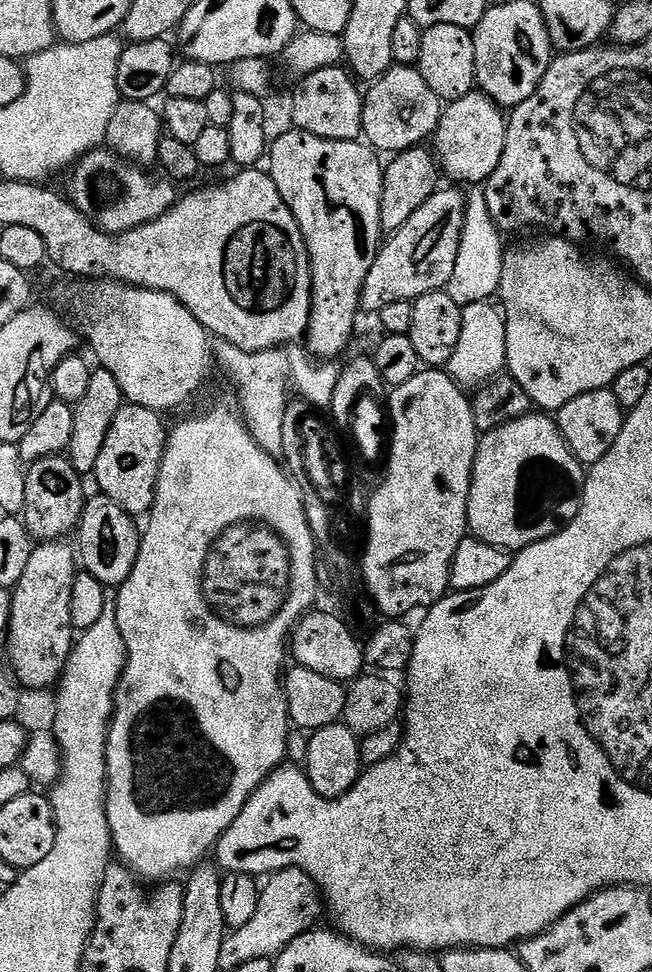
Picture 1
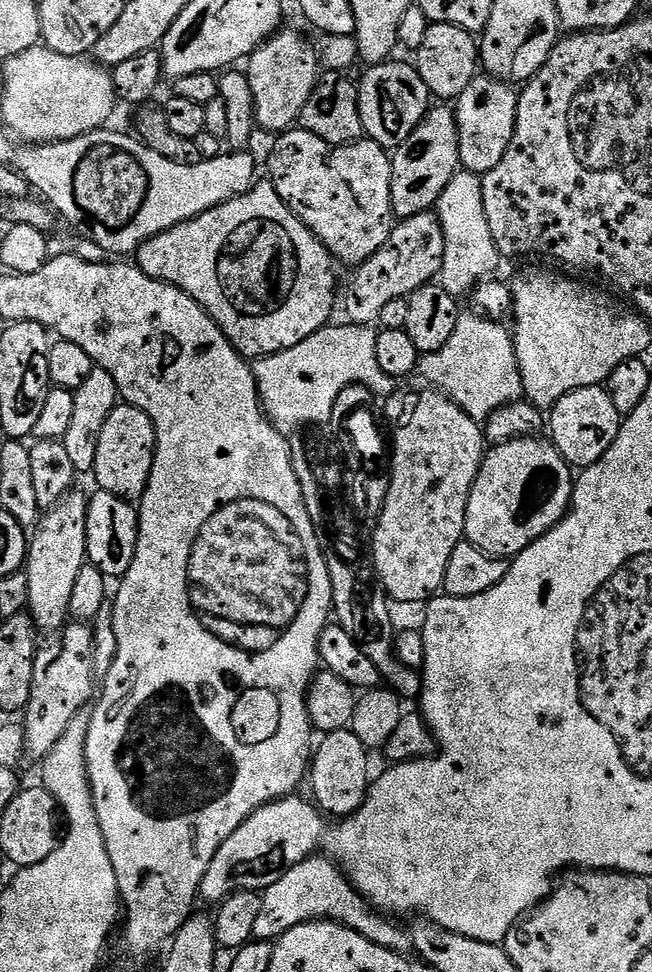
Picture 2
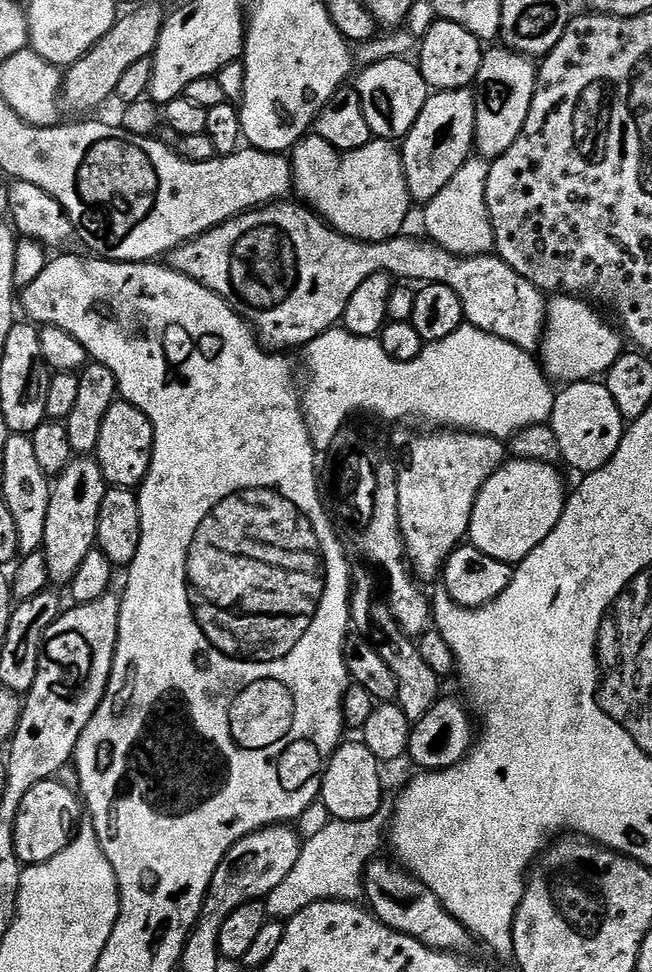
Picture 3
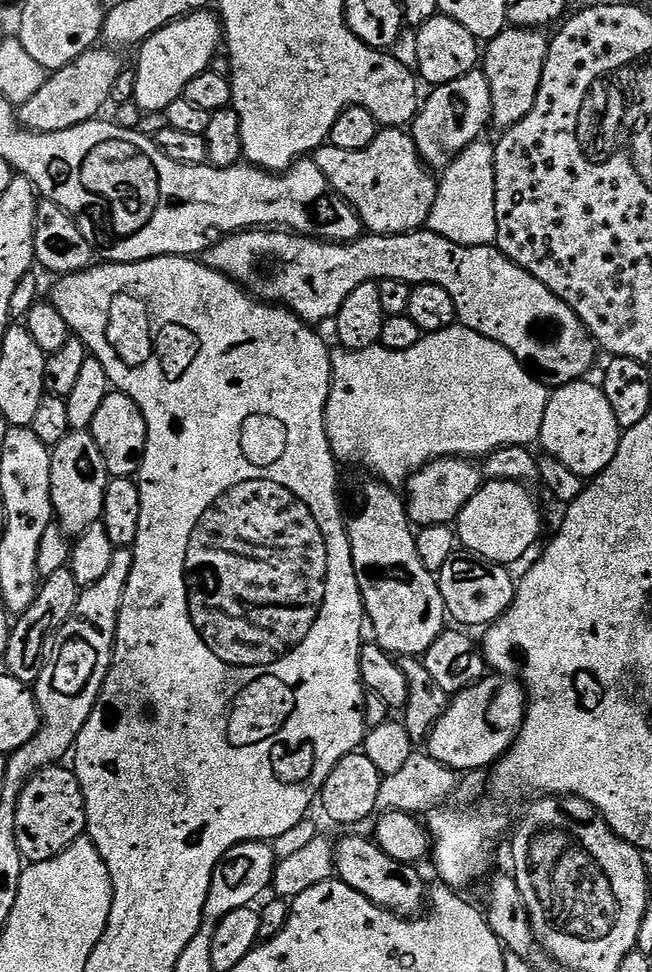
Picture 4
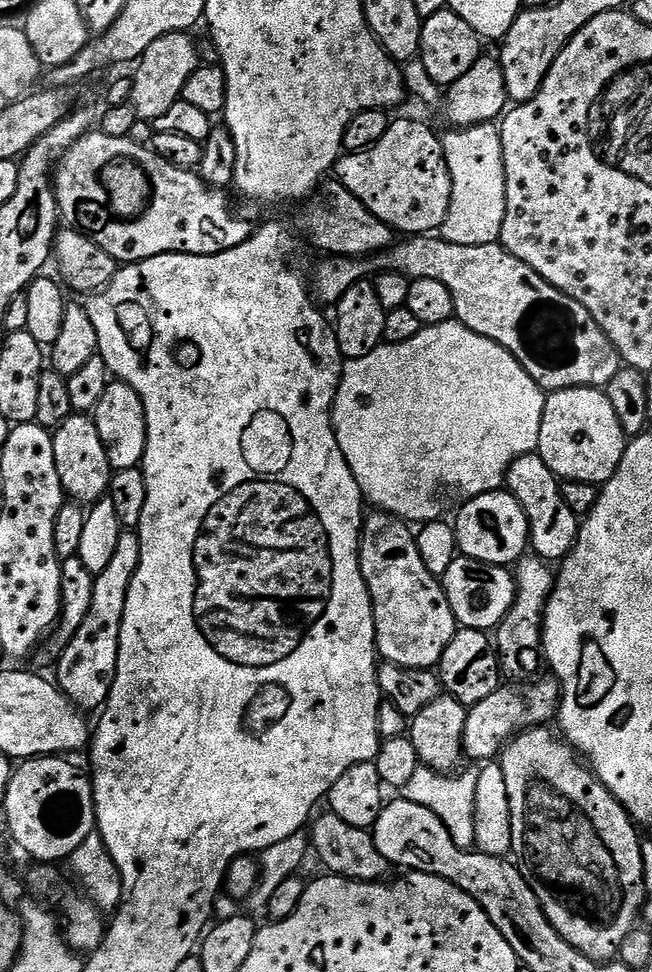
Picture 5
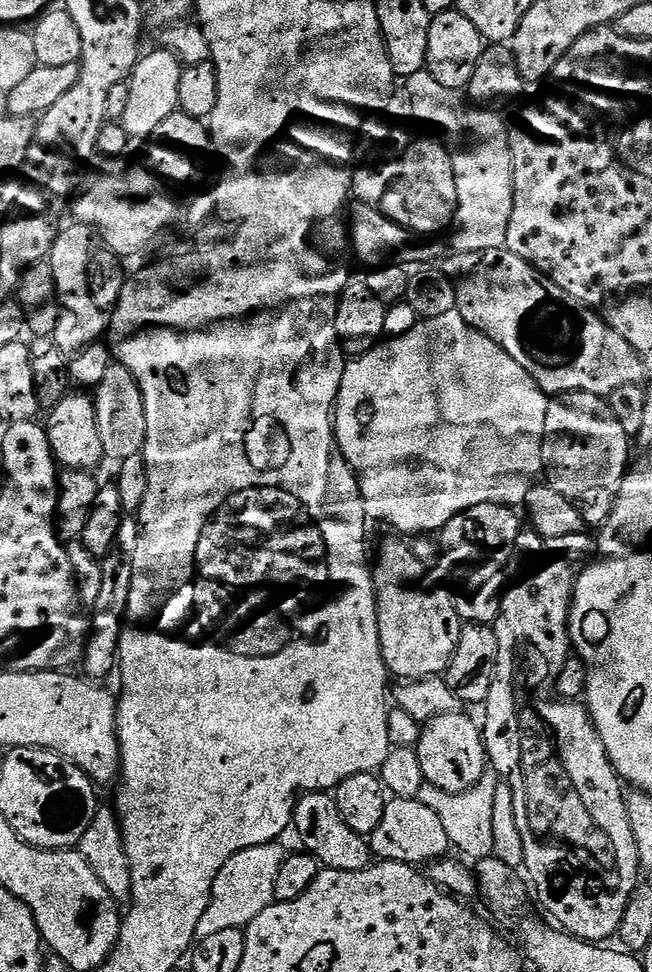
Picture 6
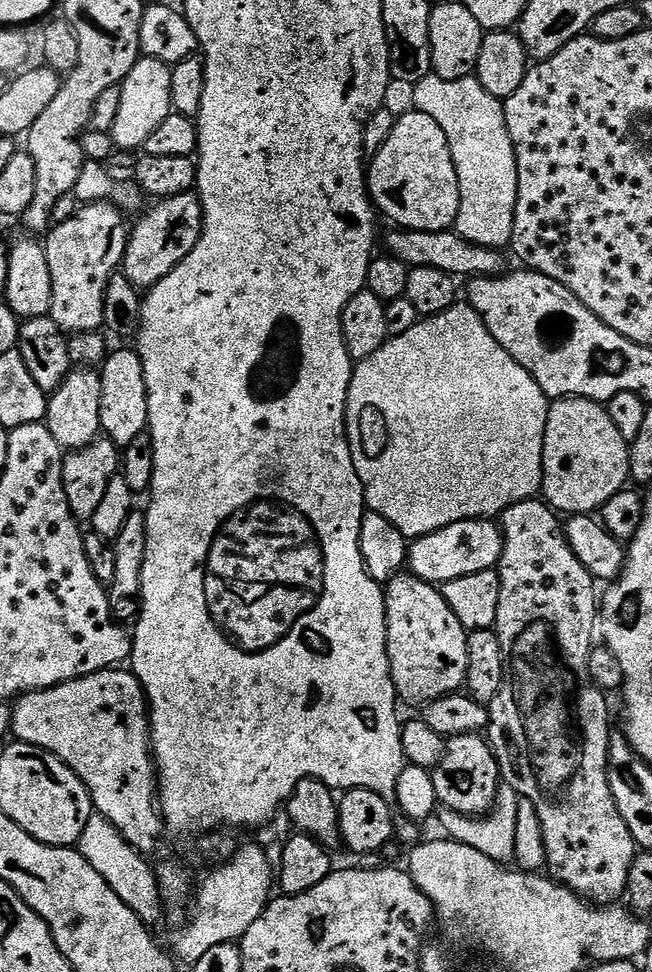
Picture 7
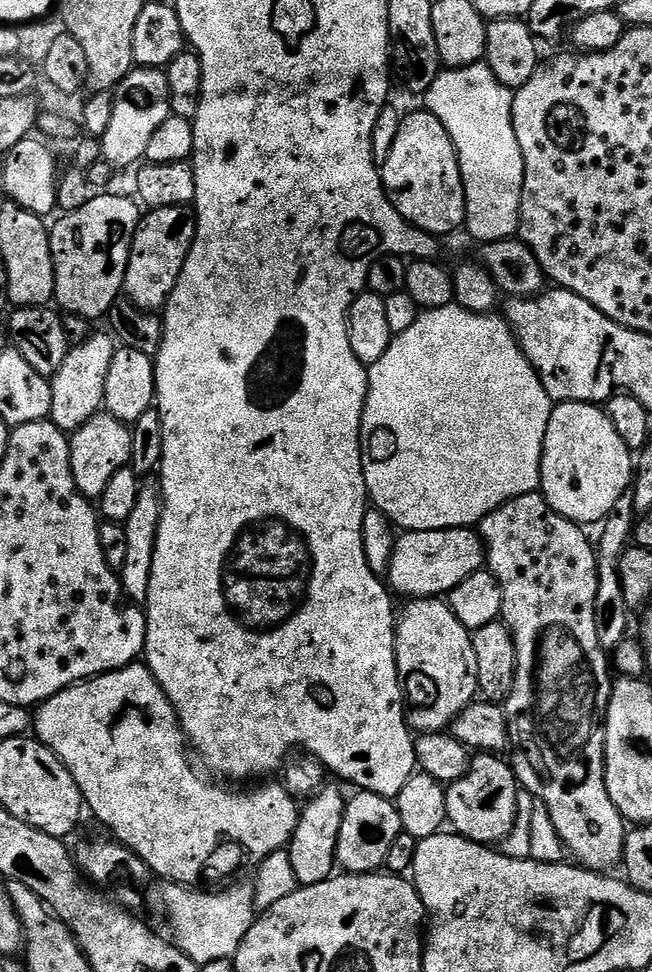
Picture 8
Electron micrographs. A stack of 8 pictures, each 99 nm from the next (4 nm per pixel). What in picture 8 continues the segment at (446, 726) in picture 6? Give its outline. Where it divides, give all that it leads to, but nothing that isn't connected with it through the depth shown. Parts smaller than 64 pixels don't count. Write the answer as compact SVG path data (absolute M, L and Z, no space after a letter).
M496 754L473 755L468 773L446 788L447 823L457 836L473 840L475 844L499 845L512 833L518 814L518 798L522 791L507 759Z

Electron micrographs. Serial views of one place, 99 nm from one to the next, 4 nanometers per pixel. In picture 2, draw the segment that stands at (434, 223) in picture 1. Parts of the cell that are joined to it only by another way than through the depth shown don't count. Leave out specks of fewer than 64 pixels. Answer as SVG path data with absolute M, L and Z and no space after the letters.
M435 211L423 212L409 220L399 221L393 227L390 238L370 257L359 265L352 276L348 293L342 296L342 312L354 324L375 325L382 310L394 298L407 298L422 286L433 283L439 277L446 254L446 238L442 232L439 215Z

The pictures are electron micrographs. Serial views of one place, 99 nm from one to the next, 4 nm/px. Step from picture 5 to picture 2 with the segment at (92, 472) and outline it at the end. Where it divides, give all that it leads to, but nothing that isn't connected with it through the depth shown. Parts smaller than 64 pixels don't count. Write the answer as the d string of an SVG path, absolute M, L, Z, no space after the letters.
M79 490L68 493L53 508L41 515L28 542L28 563L26 571L30 582L30 598L27 611L37 629L65 627L69 619L70 593L74 582L88 559L86 550L86 518L88 517L89 497Z

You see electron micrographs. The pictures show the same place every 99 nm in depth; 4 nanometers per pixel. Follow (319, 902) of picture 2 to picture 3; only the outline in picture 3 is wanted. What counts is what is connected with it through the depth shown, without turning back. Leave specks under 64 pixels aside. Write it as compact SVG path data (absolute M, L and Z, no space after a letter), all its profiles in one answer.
M384 810L358 822L329 819L326 830L318 830L318 834L301 843L298 860L290 866L290 874L266 898L267 915L273 921L287 922L319 900L359 901L364 896L364 870L379 853L376 851L380 848L380 835L383 832L385 835L389 820L389 813Z

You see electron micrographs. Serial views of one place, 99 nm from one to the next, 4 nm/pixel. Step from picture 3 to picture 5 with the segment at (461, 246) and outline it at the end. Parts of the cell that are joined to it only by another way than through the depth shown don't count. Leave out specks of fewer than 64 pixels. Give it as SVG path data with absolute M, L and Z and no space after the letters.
M495 123L491 124L476 124L473 128L462 128L459 130L448 130L448 133L443 133L442 143L444 145L444 157L446 158L446 166L448 167L448 173L450 174L450 182L452 183L452 189L450 190L450 210L446 210L446 218L442 222L442 226L438 230L438 235L441 240L446 242L454 242L458 246L486 246L487 244L495 244L499 241L502 234L502 222L506 218L506 166L504 165L504 159L502 158L502 138L500 137L500 129Z

